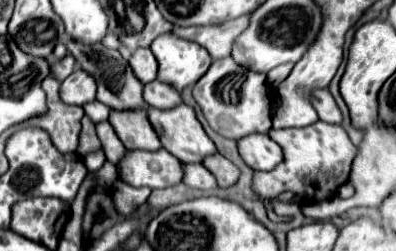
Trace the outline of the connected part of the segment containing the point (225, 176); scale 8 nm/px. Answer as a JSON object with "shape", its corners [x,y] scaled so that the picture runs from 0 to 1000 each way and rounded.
{"shape":[[[538,614],[533,629],[513,637],[508,653],[513,653],[523,677],[533,677],[533,693],[548,709],[548,733],[553,733],[558,749],[588,741],[588,733],[598,725],[598,709],[604,709],[604,677],[598,677],[568,622],[558,622],[558,614]]]}

